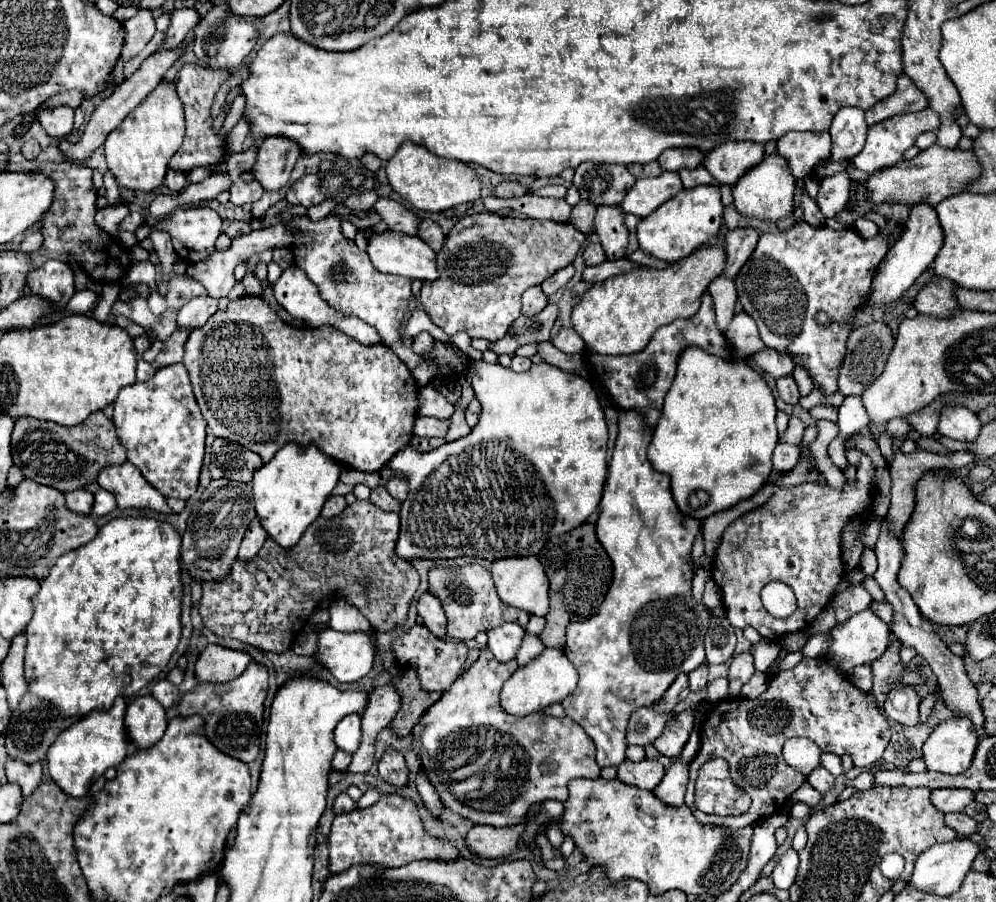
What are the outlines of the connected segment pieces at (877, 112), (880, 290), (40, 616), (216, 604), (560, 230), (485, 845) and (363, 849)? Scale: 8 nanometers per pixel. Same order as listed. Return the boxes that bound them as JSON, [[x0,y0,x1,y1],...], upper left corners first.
[[866,74,928,126],[870,200,944,306],[26,516,182,716],[200,500,418,652],[420,212,586,342],[466,822,524,858],[328,796,458,874]]

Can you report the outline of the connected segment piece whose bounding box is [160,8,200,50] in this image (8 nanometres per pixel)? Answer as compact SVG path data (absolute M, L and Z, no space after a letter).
M192 8L172 10L170 16L172 16L172 24L170 24L168 32L166 32L166 38L164 38L164 44L162 44L160 50L178 48L182 44L184 36L186 36L186 32L190 32L198 24L198 20L200 20L198 12L192 10Z

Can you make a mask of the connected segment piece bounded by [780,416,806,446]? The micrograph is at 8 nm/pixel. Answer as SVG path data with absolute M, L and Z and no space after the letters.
M790 418L790 422L788 422L788 428L786 428L786 432L784 432L784 436L780 438L782 442L786 442L786 444L800 444L800 440L802 440L802 434L804 434L804 422L800 420L800 418Z

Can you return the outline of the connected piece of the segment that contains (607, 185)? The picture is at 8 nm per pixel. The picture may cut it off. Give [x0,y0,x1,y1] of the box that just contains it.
[572,162,636,204]

